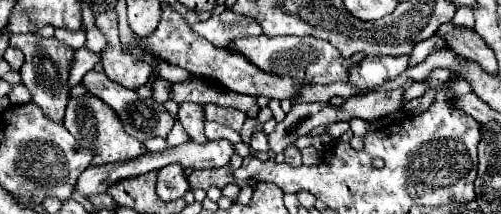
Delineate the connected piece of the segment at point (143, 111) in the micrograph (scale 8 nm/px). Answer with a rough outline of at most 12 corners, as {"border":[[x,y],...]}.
{"border":[[87,72],[85,90],[117,112],[125,132],[167,138],[175,118],[153,98]]}

